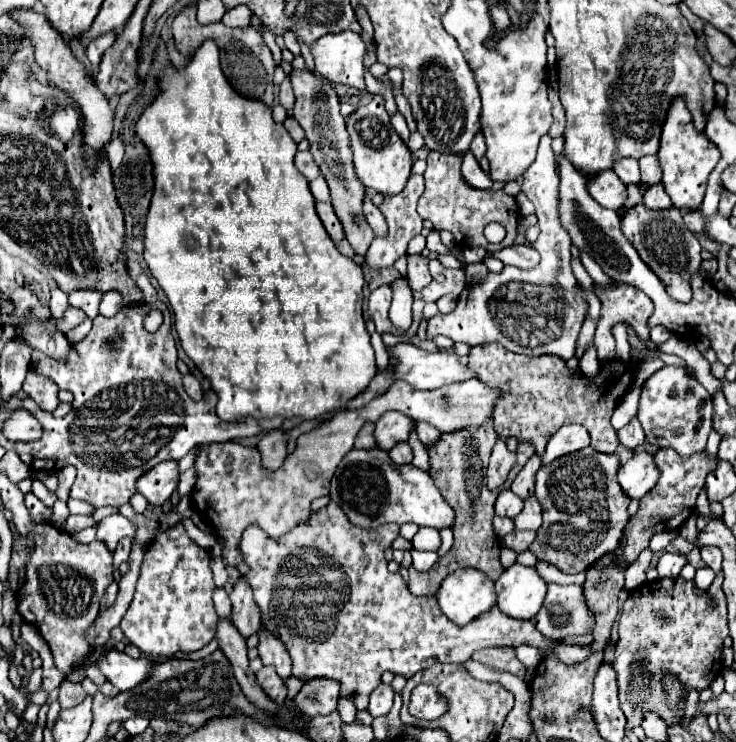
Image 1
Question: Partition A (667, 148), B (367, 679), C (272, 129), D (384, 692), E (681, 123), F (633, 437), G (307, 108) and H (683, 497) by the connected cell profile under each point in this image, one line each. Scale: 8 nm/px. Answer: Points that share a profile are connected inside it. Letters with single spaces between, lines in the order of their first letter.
A E
B
C
D
F
G
H

